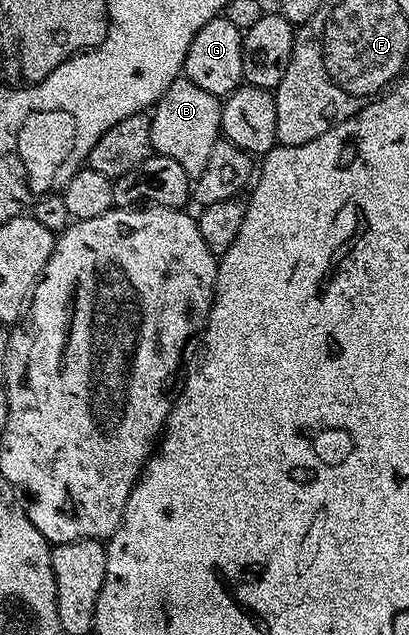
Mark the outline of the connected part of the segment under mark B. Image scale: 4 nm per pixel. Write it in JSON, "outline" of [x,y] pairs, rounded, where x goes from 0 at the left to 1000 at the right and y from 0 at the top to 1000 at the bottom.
{"outline":[[[445,118],[428,123],[418,134],[394,150],[394,156],[379,161],[369,178],[369,231],[386,246],[425,250],[430,257],[443,257],[452,269],[467,274],[469,280],[491,276],[501,269],[501,257],[511,257],[511,243],[521,231],[540,220],[540,175],[545,159],[533,153],[511,150],[511,143],[482,137],[482,131],[465,128],[460,121]]]}

